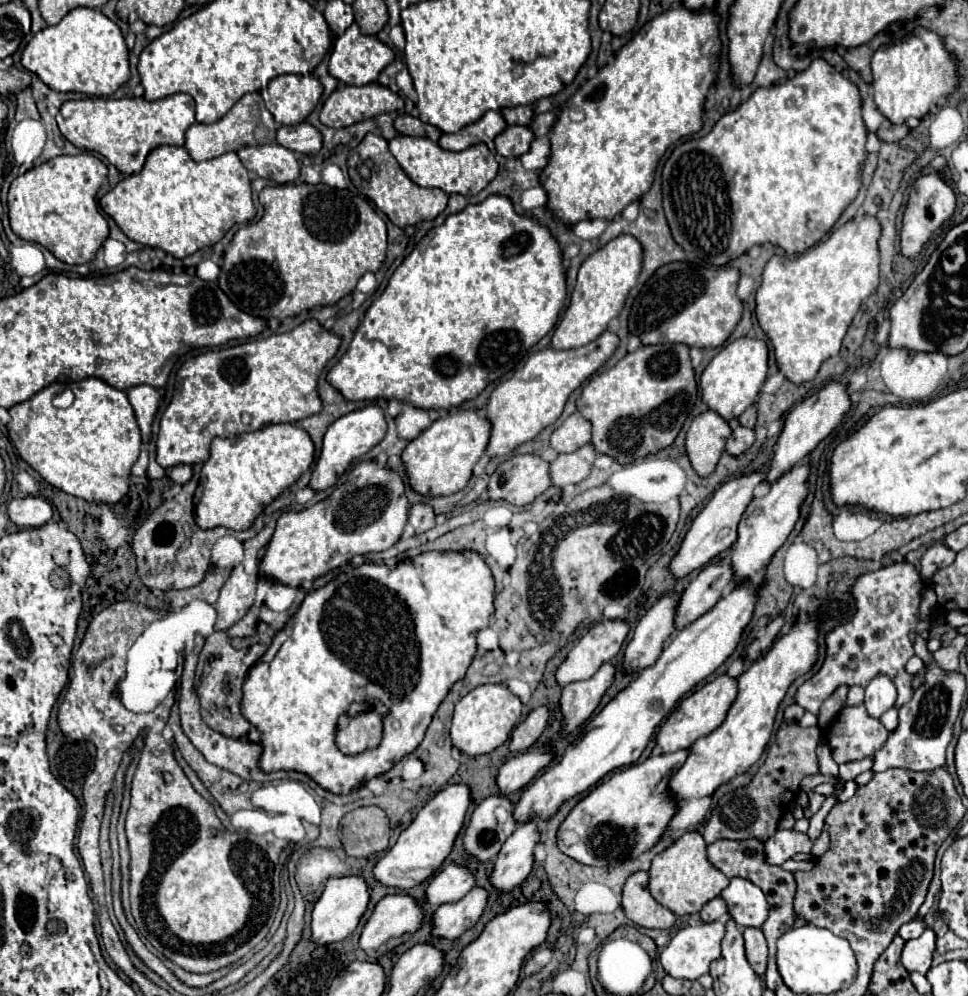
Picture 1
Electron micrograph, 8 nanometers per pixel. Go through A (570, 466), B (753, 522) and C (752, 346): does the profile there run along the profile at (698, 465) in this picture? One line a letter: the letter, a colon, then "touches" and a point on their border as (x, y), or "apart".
A: apart
B: apart
C: touches (719, 415)

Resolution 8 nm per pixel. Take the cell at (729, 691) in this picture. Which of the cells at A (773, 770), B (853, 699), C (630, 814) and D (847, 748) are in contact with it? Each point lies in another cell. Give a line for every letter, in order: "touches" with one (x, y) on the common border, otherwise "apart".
A: apart
B: apart
C: touches (674, 751)
D: apart

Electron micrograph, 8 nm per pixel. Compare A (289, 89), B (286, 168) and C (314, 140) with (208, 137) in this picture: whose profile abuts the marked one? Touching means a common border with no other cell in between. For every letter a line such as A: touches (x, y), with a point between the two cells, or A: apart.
A: touches (268, 109)
B: touches (255, 145)
C: touches (276, 134)

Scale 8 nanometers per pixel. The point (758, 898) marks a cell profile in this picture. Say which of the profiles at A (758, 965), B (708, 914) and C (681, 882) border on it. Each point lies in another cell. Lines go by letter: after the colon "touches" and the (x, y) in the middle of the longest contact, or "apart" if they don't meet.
A: touches (750, 926)
B: touches (725, 904)
C: touches (725, 887)

